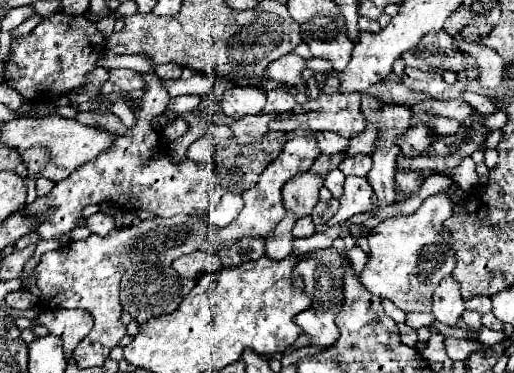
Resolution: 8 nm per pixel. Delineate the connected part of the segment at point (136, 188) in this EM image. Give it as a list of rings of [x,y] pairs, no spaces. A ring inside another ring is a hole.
[[[145,72],[143,80],[147,82],[143,98],[131,102],[137,108],[135,126],[125,134],[117,134],[113,146],[99,154],[99,158],[83,164],[67,180],[55,184],[51,194],[37,198],[33,204],[27,204],[27,214],[45,214],[51,208],[55,210],[33,230],[39,240],[51,240],[69,234],[83,218],[81,210],[87,204],[101,202],[117,202],[127,210],[147,210],[161,218],[175,214],[207,214],[209,218],[217,218],[209,220],[213,226],[227,226],[241,212],[241,194],[233,194],[219,184],[213,162],[197,164],[193,160],[183,160],[181,164],[173,164],[167,152],[155,152],[157,146],[161,146],[161,136],[153,128],[153,120],[165,112],[171,96],[155,72]]]

